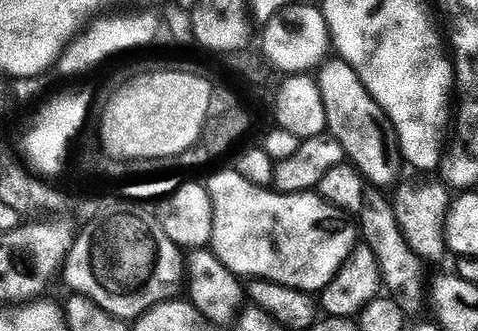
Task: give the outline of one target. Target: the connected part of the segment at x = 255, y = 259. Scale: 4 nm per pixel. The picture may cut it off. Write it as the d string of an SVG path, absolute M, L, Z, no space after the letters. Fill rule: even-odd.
M233 169L227 171L218 171L210 180L205 180L204 186L210 195L212 201L212 237L210 242L214 256L227 267L230 272L239 277L249 277L250 279L267 279L273 283L279 283L285 287L291 287L297 291L307 293L321 293L328 281L332 281L332 277L336 277L336 273L340 269L340 265L344 265L347 257L354 252L356 244L360 239L360 231L357 226L354 227L349 223L347 216L340 209L336 209L328 201L324 201L322 196L317 193L307 193L305 195L282 195L279 191L271 189L269 186L258 186L250 180L246 180L240 173Z

